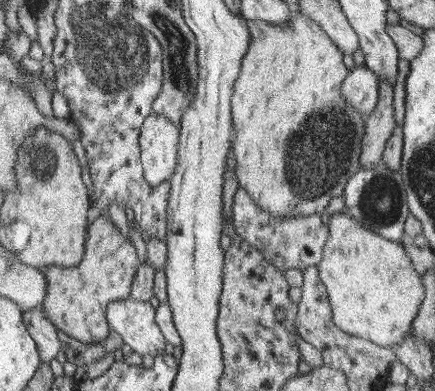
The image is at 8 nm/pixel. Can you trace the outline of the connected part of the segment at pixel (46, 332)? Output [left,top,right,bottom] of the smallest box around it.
[24,305,61,364]

